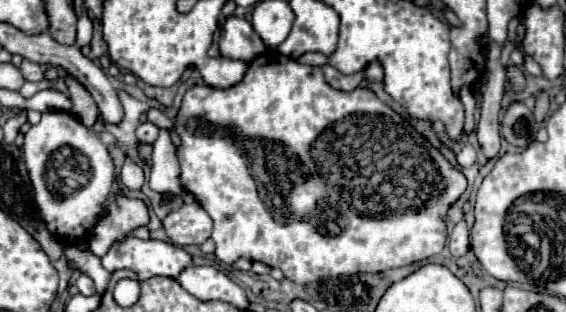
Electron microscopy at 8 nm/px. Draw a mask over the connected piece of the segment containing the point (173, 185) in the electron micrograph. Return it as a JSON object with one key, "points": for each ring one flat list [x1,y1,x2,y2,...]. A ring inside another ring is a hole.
{"points":[[161,129,155,145,153,145,153,153,151,153,151,163,153,163,153,171,149,177,149,185,153,191,169,191,169,193,177,193,183,195,185,189,181,185,181,165,175,153,175,147,171,143,171,137,165,129]]}

